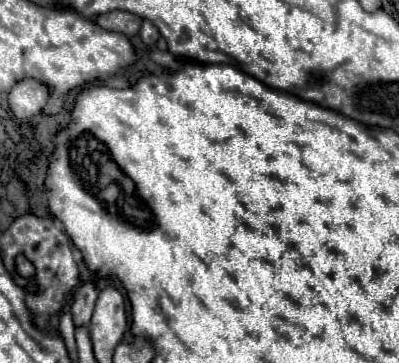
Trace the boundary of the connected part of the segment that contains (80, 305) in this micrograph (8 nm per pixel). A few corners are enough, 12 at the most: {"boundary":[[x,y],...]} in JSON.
{"boundary":[[94,282],[78,286],[70,312],[76,326],[90,322],[98,286]]}

